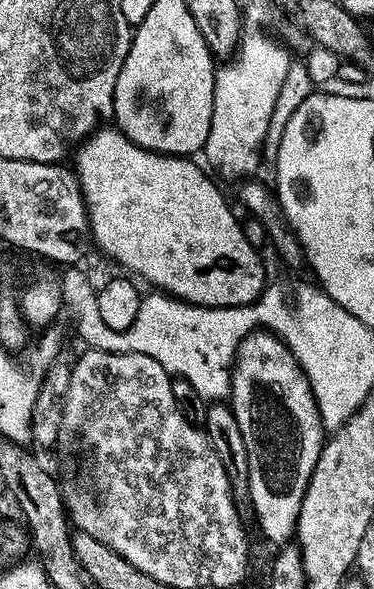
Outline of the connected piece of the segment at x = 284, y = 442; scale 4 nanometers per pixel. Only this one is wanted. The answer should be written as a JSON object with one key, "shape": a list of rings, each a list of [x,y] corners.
{"shape":[[[263,329],[251,331],[240,342],[232,365],[230,406],[234,417],[238,417],[238,430],[242,432],[242,441],[246,445],[248,462],[246,498],[252,502],[256,523],[270,542],[278,543],[277,545],[287,544],[296,534],[296,522],[302,509],[302,499],[326,442],[326,428],[320,420],[320,410],[306,373],[298,365],[288,346],[271,331]]]}

